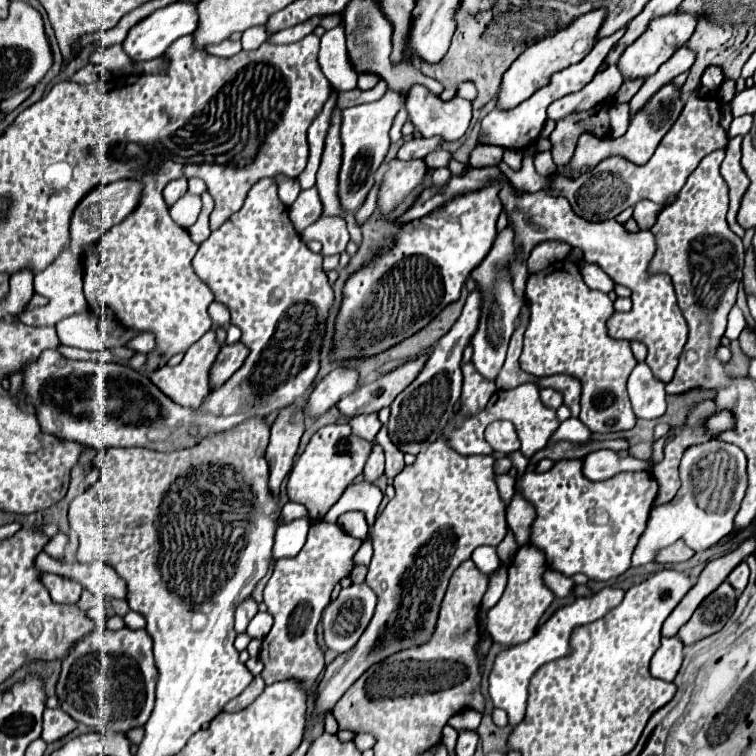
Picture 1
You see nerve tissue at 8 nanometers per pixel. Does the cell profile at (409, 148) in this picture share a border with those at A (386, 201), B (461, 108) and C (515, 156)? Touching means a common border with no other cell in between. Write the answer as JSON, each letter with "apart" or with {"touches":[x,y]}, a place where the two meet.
{"A":{"touches":[408,159]},"B":{"touches":[432,136]},"C":"apart"}

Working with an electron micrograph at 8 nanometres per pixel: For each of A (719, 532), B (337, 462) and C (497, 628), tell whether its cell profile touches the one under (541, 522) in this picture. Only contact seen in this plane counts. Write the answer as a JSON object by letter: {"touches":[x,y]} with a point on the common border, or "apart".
{"A":{"touches":[643,530]},"B":"apart","C":{"touches":[541,551]}}

